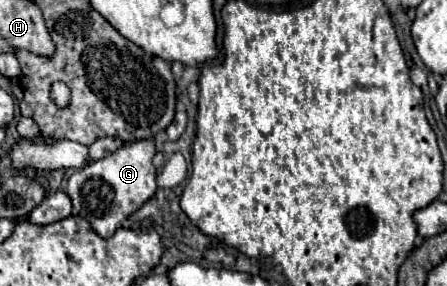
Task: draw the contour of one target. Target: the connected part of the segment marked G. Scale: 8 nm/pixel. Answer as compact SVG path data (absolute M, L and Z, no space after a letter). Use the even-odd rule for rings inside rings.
M131 141L127 147L117 149L109 157L91 161L83 169L75 171L67 181L67 195L73 203L73 215L87 219L93 231L103 239L111 237L131 213L155 195L157 169L151 163L153 155L155 145L151 141Z

